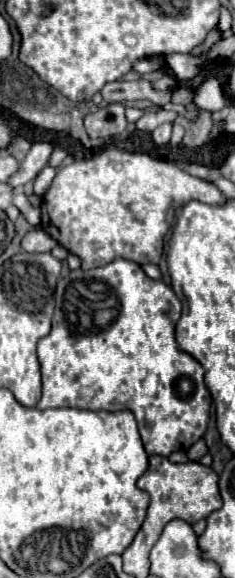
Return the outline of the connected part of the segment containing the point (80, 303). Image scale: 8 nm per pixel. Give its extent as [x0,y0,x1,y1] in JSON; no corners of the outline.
[37,259,211,457]

